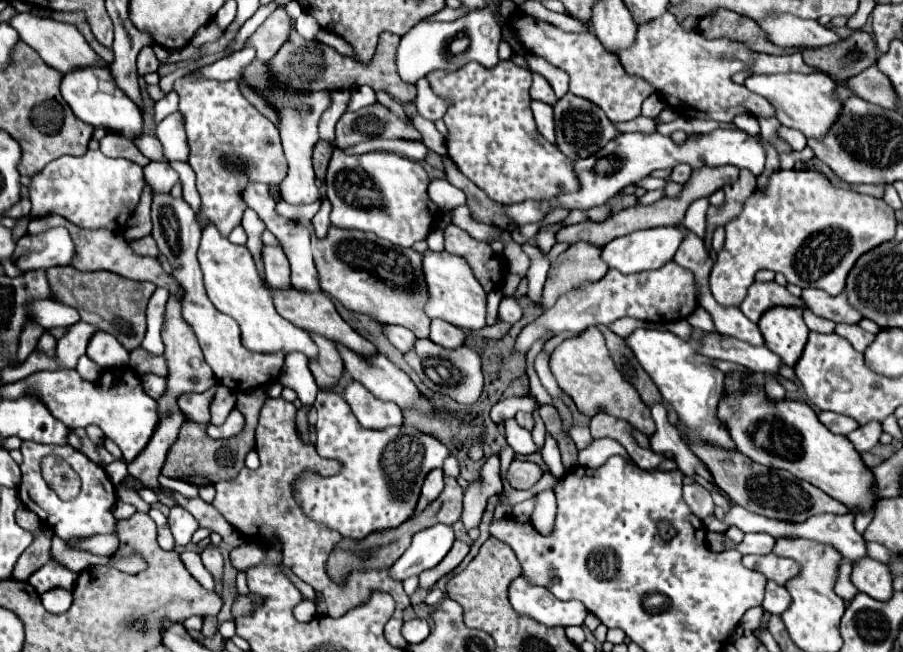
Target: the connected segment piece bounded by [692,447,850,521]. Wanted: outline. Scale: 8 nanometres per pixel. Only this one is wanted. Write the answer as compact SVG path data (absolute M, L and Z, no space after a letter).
M694 447L692 449L710 469L718 487L722 487L734 501L748 507L748 511L772 517L772 519L786 519L786 521L800 521L808 519L816 513L848 513L850 509L838 503L836 499L828 497L818 487L810 485L808 481L796 479L788 471L782 469L768 469L760 463L754 463L746 455L736 451L716 451L716 447Z

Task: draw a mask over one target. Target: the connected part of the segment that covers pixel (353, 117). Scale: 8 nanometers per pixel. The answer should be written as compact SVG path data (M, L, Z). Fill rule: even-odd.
M380 103L362 107L358 111L348 111L336 123L336 147L348 149L368 139L418 139L420 133L410 121L398 119L390 109Z

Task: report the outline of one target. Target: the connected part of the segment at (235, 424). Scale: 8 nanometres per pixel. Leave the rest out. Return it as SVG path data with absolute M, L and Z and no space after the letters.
M232 409L228 419L224 421L224 425L212 425L208 423L208 435L212 439L230 439L234 435L238 435L244 429L244 415L238 409Z

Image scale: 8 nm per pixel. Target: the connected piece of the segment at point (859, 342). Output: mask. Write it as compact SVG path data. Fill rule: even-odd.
M838 323L836 325L836 333L846 337L856 351L864 351L864 347L868 347L868 343L872 343L872 333L862 331L858 325L846 325L846 323Z

